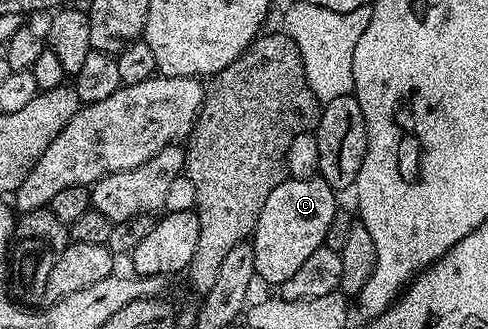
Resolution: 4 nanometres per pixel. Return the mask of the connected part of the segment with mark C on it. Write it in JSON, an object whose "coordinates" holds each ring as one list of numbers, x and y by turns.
{"coordinates":[[320,176,299,180,289,178,271,196,267,196,267,204,263,204,263,212,259,212,257,227,253,229,251,241,255,252,255,268,257,278,260,281,270,282,273,288,280,287,281,283,291,280,299,267,310,258,311,252,315,252,320,246,324,246,327,228,331,228,331,220,339,209,338,195,329,187]]}

